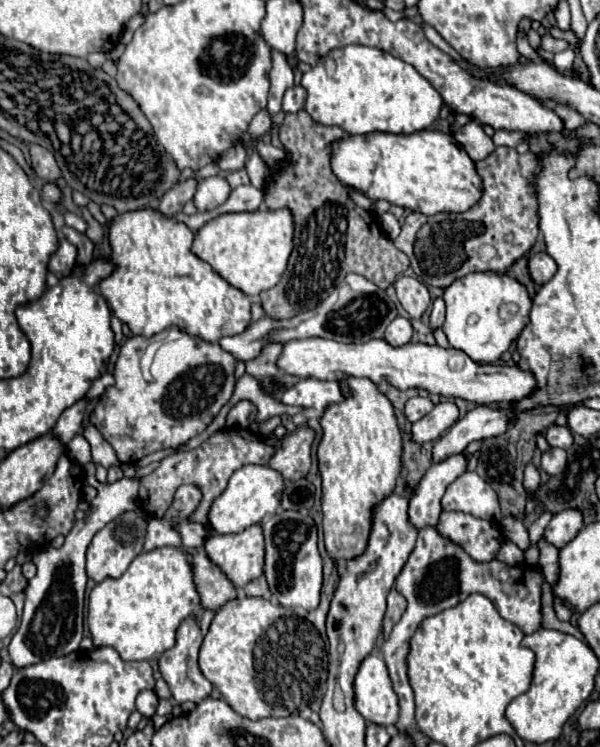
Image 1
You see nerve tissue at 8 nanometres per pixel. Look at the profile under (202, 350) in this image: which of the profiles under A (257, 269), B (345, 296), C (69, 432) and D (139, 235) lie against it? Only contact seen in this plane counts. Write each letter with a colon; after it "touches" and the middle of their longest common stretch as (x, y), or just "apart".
A: apart
B: touches (227, 351)
C: touches (88, 411)
D: touches (206, 340)

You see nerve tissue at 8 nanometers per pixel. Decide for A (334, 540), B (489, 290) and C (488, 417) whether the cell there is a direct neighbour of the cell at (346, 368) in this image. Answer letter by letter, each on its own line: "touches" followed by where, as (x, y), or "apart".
A: touches (361, 377)
B: touches (472, 358)
C: touches (484, 404)

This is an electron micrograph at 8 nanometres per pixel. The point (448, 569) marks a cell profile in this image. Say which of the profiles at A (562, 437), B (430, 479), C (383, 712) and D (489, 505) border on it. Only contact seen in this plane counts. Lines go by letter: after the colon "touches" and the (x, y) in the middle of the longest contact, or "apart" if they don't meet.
A: apart
B: touches (426, 526)
C: touches (392, 688)
D: apart

